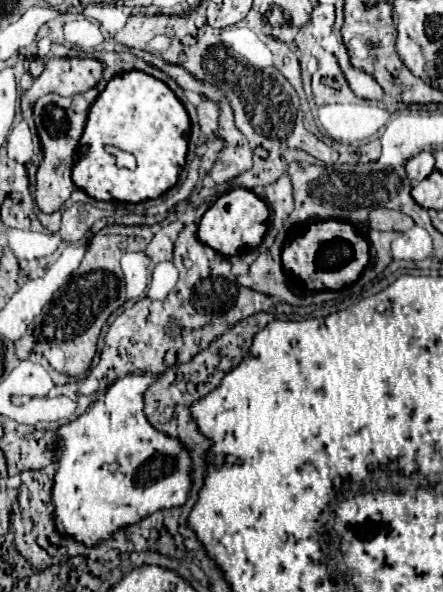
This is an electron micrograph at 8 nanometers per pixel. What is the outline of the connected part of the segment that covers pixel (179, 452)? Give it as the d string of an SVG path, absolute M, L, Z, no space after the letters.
M152 373L128 374L106 391L102 399L80 415L76 421L58 429L60 469L54 475L54 505L56 529L84 541L84 545L98 545L116 529L132 525L158 509L184 505L192 489L192 457L186 445L158 429L154 429L144 415L143 396L154 383Z

